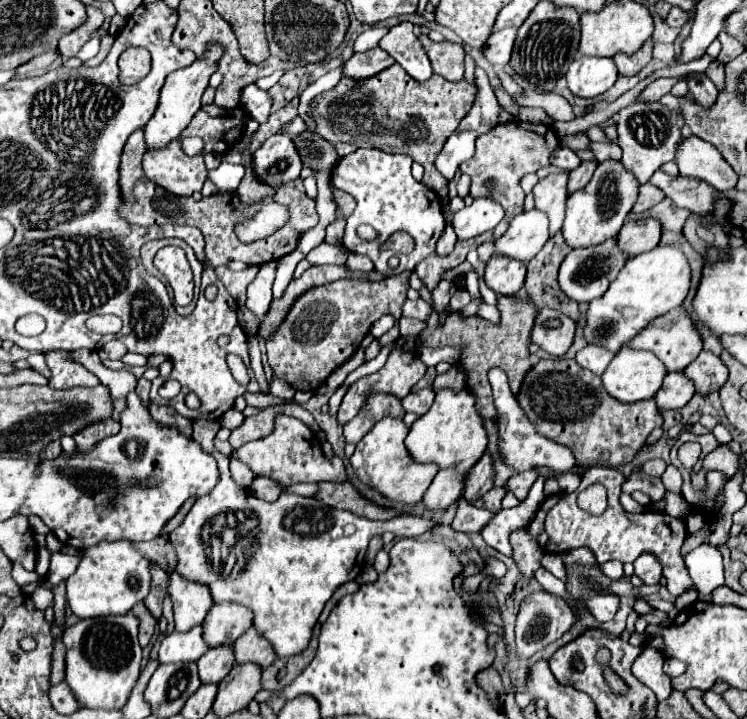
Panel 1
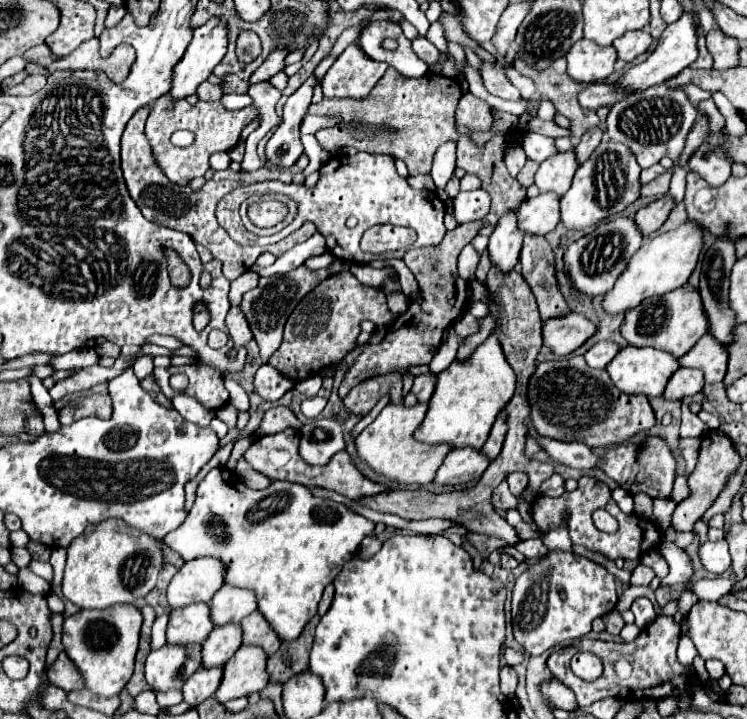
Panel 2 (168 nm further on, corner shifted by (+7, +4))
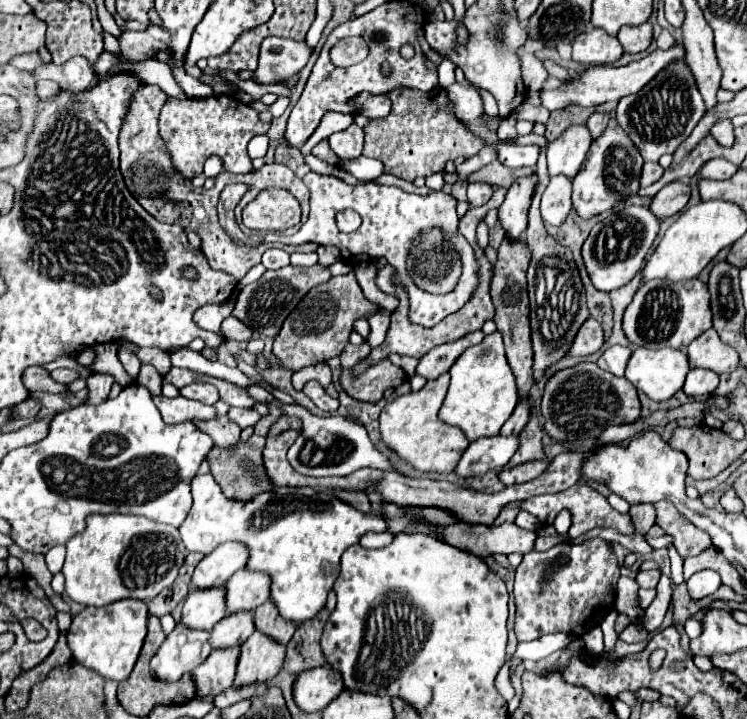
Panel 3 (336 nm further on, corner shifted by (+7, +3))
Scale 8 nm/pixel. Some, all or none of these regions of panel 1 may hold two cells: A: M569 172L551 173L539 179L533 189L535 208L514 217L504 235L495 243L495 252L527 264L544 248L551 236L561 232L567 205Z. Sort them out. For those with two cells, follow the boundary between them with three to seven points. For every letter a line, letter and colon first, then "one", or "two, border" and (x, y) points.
A: two, border (535, 208), (542, 209), (547, 215), (550, 236)

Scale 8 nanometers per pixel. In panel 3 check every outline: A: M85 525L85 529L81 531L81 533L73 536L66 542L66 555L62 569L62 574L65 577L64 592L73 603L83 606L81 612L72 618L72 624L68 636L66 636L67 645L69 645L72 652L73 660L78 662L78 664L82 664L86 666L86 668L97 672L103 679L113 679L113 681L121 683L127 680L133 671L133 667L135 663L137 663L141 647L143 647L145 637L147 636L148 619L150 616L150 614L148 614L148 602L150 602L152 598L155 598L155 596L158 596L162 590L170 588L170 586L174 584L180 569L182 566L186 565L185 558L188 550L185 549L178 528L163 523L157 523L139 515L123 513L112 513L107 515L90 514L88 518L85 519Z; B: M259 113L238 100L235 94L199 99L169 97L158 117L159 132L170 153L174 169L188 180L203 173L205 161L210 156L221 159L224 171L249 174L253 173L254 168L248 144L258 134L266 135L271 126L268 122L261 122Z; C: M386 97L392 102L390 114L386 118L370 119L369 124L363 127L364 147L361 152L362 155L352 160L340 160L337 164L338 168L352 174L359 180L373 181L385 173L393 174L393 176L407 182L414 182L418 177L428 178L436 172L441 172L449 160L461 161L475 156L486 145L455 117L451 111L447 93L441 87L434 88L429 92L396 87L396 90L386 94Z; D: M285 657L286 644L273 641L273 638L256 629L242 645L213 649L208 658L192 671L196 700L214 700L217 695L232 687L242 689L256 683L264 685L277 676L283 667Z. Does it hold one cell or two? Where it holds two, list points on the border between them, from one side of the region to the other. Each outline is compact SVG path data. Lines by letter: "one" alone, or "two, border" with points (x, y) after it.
A: two, border (147, 603), (142, 599), (128, 597), (102, 606), (89, 605), (83, 607)
B: one
C: two, border (362, 155), (376, 158), (381, 163), (384, 172)
D: two, border (240, 645), (235, 675), (232, 681), (233, 686)

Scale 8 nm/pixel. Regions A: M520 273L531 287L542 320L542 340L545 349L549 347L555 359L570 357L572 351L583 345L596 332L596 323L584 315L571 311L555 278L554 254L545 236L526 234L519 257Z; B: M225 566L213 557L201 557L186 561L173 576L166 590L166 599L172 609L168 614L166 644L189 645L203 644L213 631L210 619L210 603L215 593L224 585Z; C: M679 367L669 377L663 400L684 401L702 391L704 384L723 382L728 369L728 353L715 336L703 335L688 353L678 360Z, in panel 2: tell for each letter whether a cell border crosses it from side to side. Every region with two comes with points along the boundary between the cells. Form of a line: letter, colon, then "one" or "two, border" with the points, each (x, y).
A: two, border (570, 311), (562, 315), (551, 316), (542, 322)
B: two, border (208, 603), (195, 602), (172, 610)
C: two, border (680, 366), (697, 368), (703, 375), (704, 383)

